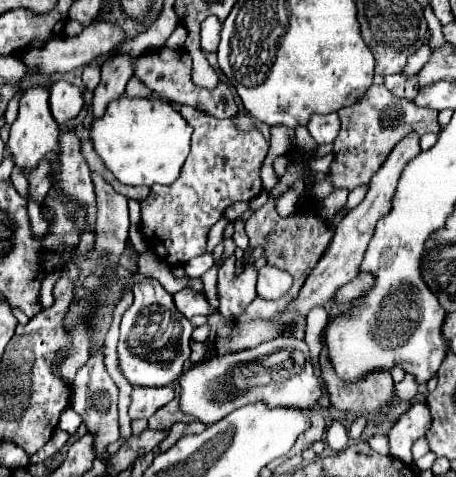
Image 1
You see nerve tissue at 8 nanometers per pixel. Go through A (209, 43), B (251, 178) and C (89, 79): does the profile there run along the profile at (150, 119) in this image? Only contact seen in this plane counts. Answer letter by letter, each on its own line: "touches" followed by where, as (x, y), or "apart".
A: apart
B: touches (188, 152)
C: apart

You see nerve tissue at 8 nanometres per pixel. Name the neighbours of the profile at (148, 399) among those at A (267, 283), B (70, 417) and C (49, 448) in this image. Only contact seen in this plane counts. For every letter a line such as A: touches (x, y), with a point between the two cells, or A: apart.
A: apart
B: apart
C: apart

